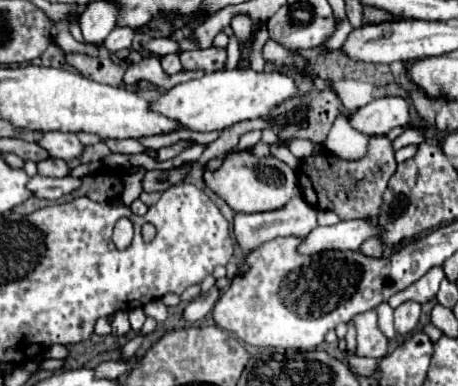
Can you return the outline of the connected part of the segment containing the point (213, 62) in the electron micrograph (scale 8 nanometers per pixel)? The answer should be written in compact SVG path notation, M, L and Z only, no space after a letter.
M207 48L207 50L191 50L181 54L183 70L205 70L215 72L225 66L225 50L221 48Z

